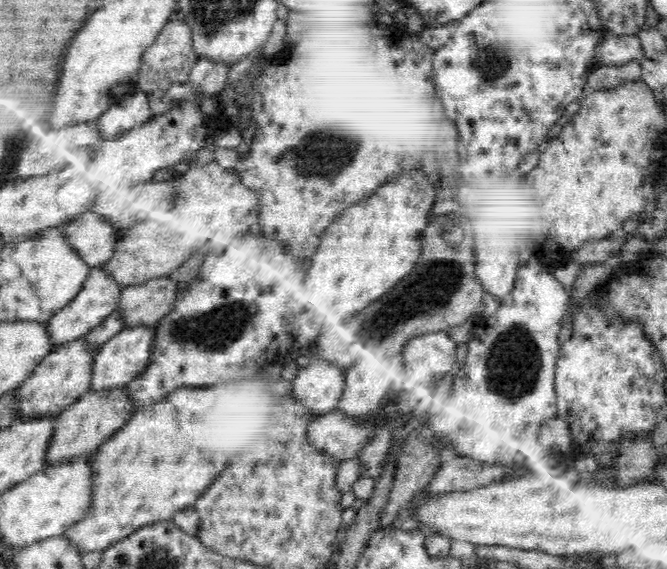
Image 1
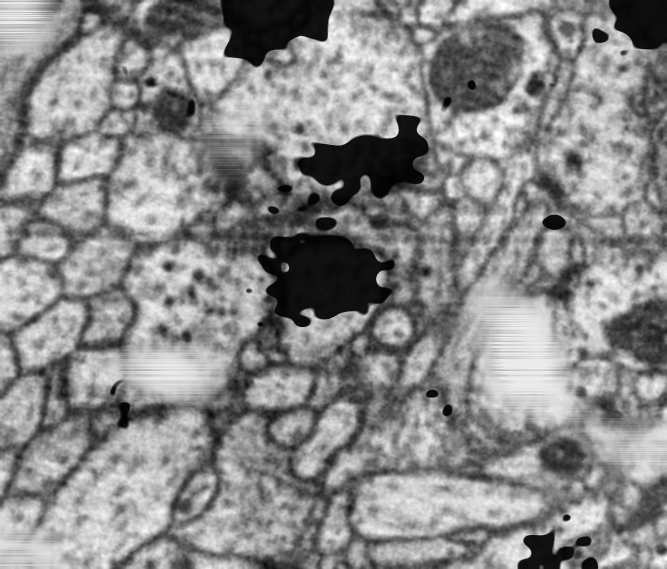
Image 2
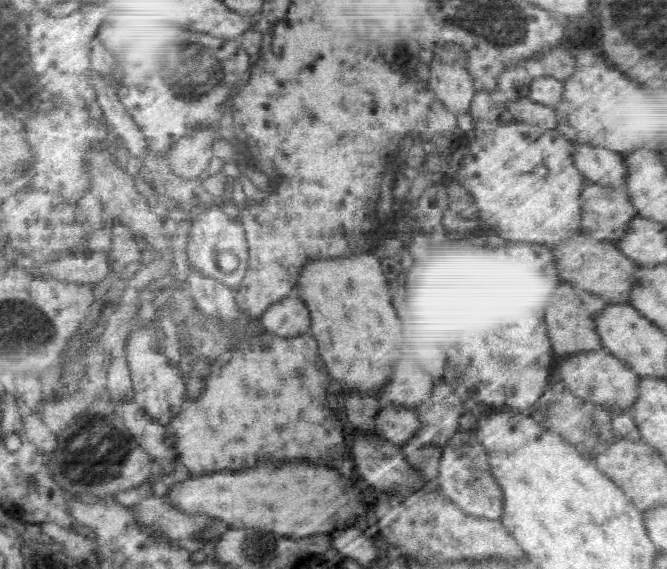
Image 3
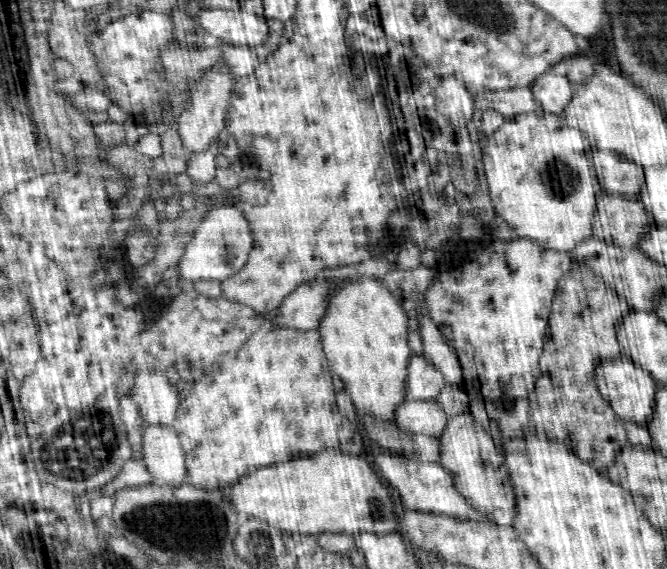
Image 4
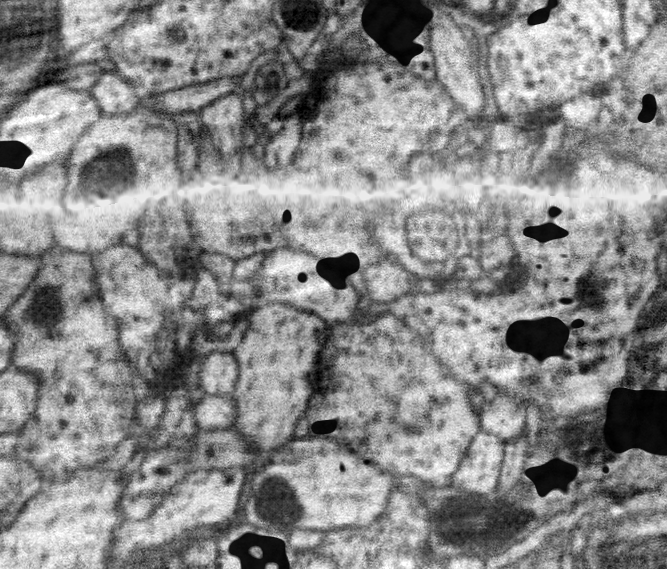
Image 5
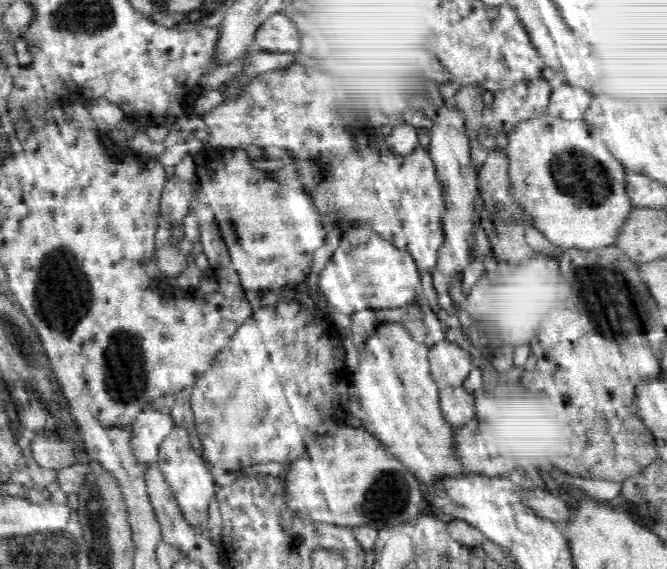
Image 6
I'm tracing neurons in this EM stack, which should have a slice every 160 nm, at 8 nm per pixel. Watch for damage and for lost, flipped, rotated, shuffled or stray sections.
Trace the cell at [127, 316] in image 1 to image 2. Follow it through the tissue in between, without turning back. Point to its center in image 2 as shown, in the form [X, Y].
[108, 313]

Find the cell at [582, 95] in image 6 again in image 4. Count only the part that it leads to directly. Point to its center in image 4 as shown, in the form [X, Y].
[554, 92]

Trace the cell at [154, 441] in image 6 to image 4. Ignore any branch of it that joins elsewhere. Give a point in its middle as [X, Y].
[158, 401]

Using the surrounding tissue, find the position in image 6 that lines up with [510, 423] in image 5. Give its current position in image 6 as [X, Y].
[146, 423]

